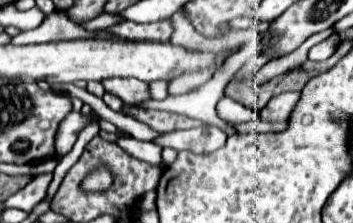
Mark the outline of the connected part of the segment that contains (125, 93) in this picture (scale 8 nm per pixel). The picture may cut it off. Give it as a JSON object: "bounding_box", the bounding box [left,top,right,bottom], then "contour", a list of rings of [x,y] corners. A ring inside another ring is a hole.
{"bounding_box":[102,78,150,106],"contour":[[[110,78],[110,80],[102,80],[102,86],[106,92],[120,96],[130,106],[150,100],[148,84],[144,84],[142,80],[136,80],[136,78]]]}

